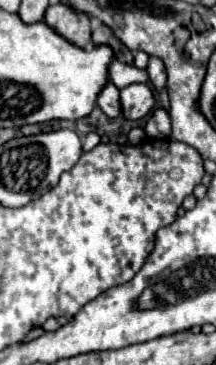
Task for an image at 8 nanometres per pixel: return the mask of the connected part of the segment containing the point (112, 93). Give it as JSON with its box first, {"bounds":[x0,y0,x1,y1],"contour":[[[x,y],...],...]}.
{"bounds":[96,81,120,117],"contour":[[[108,81],[104,85],[104,91],[100,91],[100,95],[96,97],[98,107],[108,115],[108,117],[118,117],[120,115],[120,97],[118,97],[118,89]]]}

